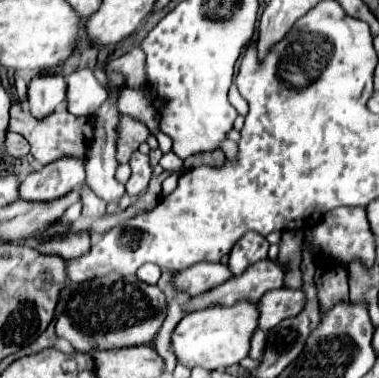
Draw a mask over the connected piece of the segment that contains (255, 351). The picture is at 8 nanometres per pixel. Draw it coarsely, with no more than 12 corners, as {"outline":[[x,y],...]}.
{"outline":[[256,330],[250,340],[250,358],[262,356],[264,330]]}

